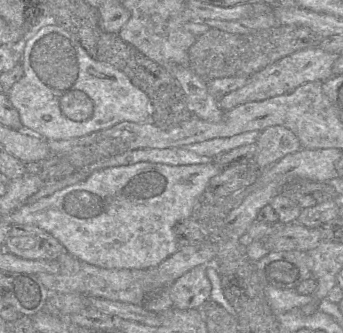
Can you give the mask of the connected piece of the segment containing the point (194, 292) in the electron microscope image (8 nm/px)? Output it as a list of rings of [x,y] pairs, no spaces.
[[[199,265],[170,285],[173,305],[178,309],[200,309],[211,300],[212,285],[206,274],[208,265]]]

